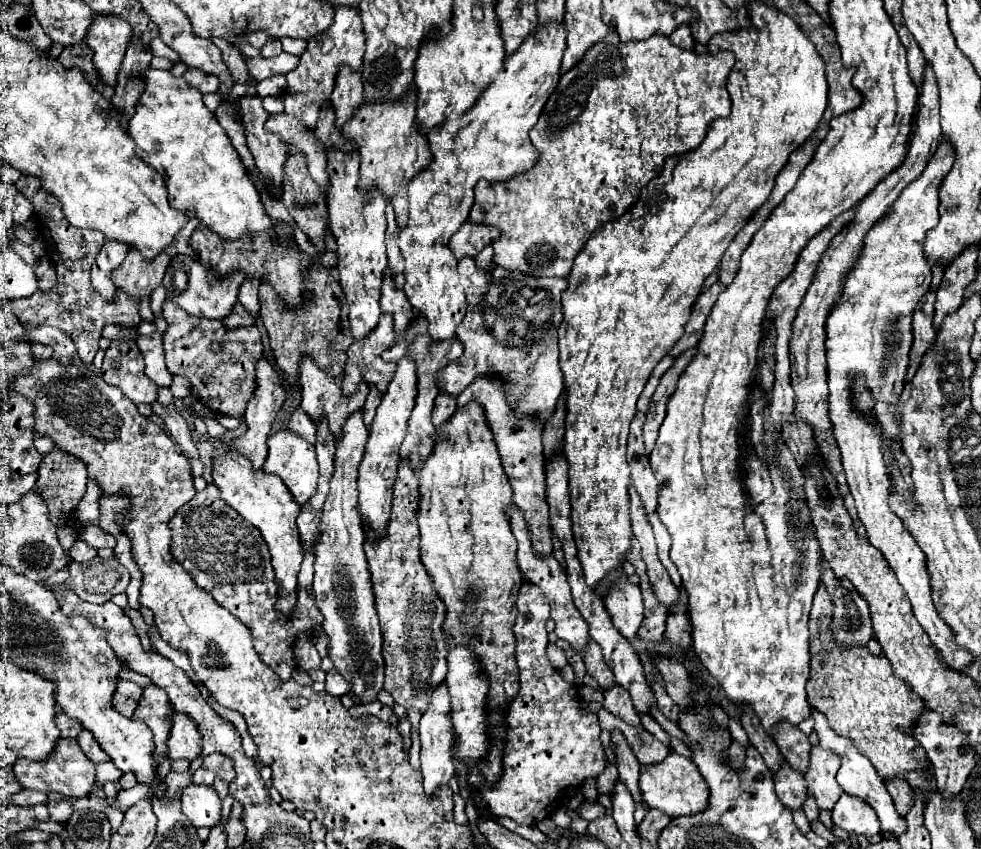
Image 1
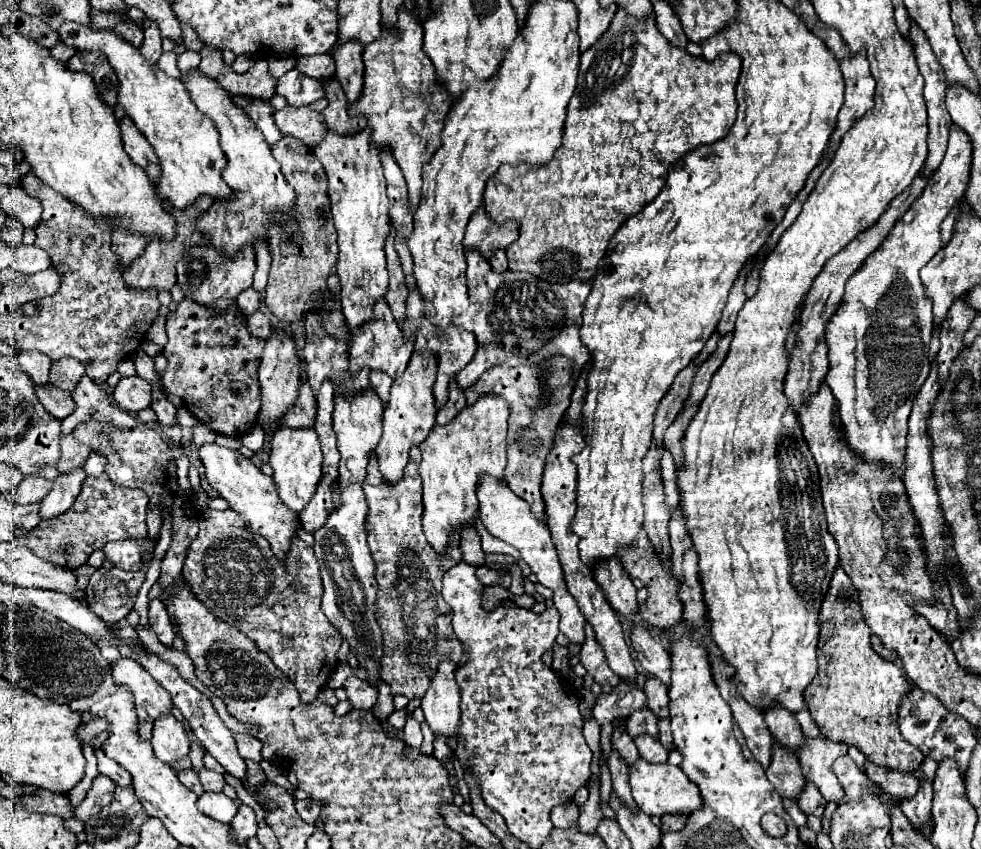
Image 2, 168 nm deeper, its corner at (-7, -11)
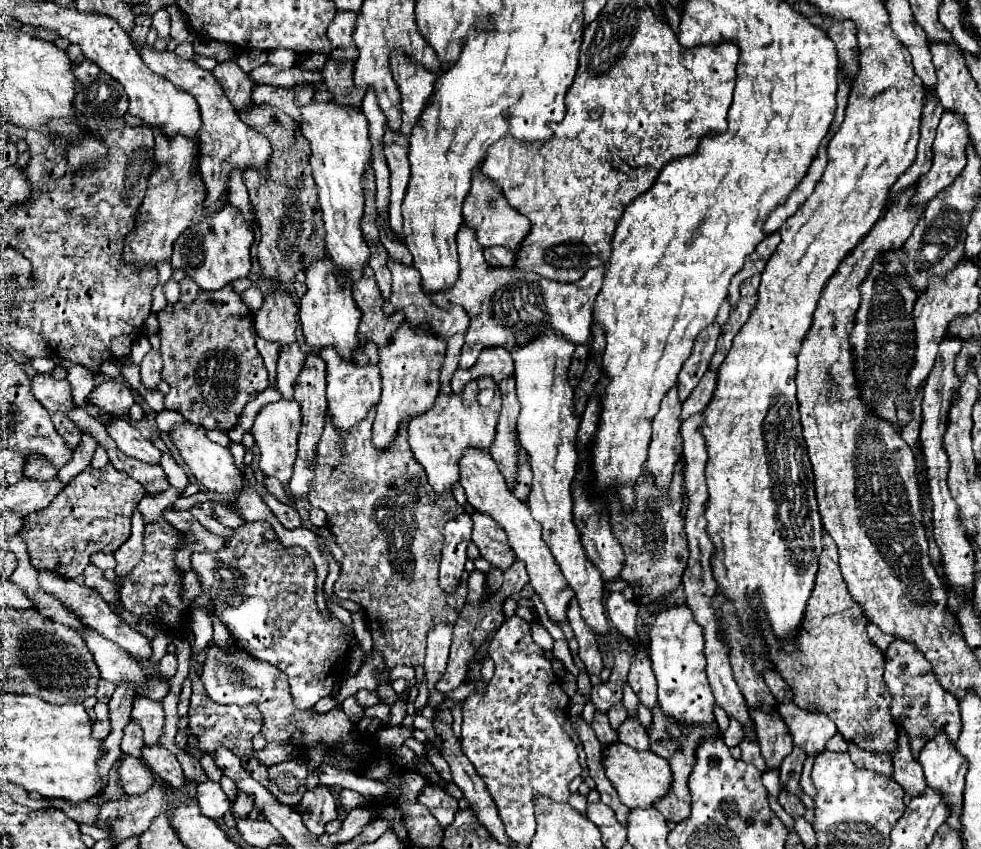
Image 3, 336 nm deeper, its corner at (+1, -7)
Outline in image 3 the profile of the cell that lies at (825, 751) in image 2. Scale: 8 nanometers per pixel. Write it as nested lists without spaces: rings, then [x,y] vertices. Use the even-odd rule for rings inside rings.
[[[793,702],[781,704],[779,714],[793,736],[793,744],[801,748],[807,756],[817,756],[825,750],[829,738],[837,734],[835,724],[823,714],[813,714],[797,708]]]

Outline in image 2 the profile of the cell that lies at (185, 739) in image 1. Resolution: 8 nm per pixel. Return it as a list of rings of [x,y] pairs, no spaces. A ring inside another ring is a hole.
[[[163,714],[155,720],[151,746],[155,756],[167,764],[173,764],[175,760],[189,754],[187,732],[173,714]]]

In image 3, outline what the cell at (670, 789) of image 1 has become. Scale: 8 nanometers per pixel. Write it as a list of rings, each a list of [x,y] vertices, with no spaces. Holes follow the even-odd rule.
[[[615,742],[611,744],[611,748],[607,748],[607,752],[603,752],[603,762],[605,762],[603,766],[605,766],[607,778],[611,780],[613,788],[617,790],[621,802],[627,808],[651,808],[655,800],[667,796],[667,792],[671,790],[673,772],[669,762],[659,758],[651,750],[639,752],[623,742]]]

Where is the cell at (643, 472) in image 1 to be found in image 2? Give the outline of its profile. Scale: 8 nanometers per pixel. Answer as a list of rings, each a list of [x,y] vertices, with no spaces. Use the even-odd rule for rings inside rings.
[[[689,364],[683,372],[679,372],[669,394],[663,398],[663,402],[657,410],[657,416],[655,416],[655,426],[653,426],[653,438],[657,442],[663,442],[661,438],[663,438],[665,430],[675,422],[681,408],[685,406],[685,400],[691,390],[691,378],[695,378],[697,370],[699,370],[699,364]]]

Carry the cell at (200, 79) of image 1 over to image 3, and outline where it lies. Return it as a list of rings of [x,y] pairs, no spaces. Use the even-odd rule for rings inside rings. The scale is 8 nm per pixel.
[[[263,64],[263,66],[257,66],[249,72],[251,80],[255,84],[265,84],[265,86],[273,86],[273,88],[291,88],[299,82],[321,82],[321,72],[315,70],[315,72],[307,72],[307,70],[301,70],[299,66],[293,66],[289,70],[279,70],[275,66],[269,66],[269,64]]]

